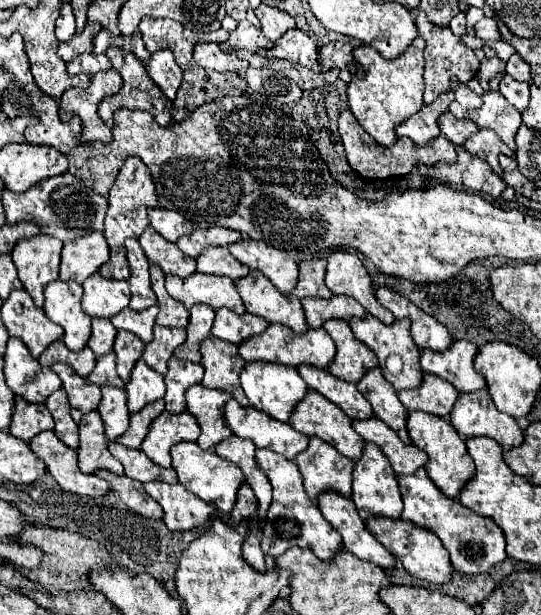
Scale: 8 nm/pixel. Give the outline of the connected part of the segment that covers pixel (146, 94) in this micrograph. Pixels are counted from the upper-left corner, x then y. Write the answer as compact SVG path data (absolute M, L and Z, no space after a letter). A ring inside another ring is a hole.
M109 47L107 49L107 57L111 59L113 67L119 71L119 75L123 77L123 87L119 89L119 93L107 97L101 101L99 105L99 115L103 119L103 123L107 127L113 127L113 111L119 109L119 107L127 107L127 109L141 109L141 111L147 111L155 117L155 121L159 121L161 125L169 125L171 123L171 101L163 95L163 91L159 91L159 87L155 87L155 83L151 83L147 71L145 71L145 65L135 59L135 55L131 55L129 51L123 51L119 47Z

